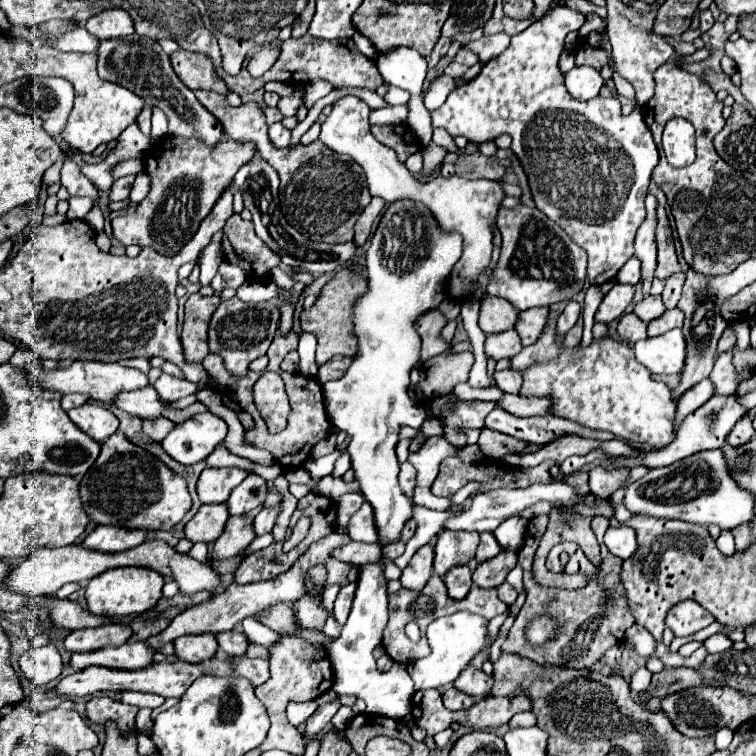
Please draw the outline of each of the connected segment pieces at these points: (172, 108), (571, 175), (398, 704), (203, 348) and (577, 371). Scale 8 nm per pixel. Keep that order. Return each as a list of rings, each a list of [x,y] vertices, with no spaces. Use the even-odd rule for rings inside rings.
[[[136,33],[122,39],[106,39],[106,41],[100,41],[96,55],[98,55],[98,63],[96,63],[98,73],[104,81],[110,81],[134,91],[138,97],[142,97],[154,107],[160,107],[168,115],[170,135],[178,135],[178,137],[194,135],[206,145],[216,145],[216,141],[220,141],[220,137],[224,135],[224,131],[220,129],[220,123],[216,123],[216,117],[212,117],[212,113],[208,113],[194,97],[194,93],[178,79],[178,75],[170,65],[170,57],[162,51],[162,47],[154,39],[142,37]]]
[[[566,5],[552,7],[540,21],[514,35],[506,51],[488,61],[476,79],[456,87],[446,103],[432,111],[432,125],[444,127],[452,137],[462,135],[476,145],[508,133],[512,137],[514,155],[528,175],[536,209],[556,221],[568,237],[588,253],[588,281],[592,285],[602,285],[612,281],[620,267],[634,255],[634,235],[644,221],[644,197],[648,193],[652,169],[658,165],[658,149],[638,107],[630,115],[622,115],[616,97],[598,95],[592,101],[578,101],[566,91],[558,59],[564,51],[566,35],[578,31],[584,21],[586,17],[582,13],[572,11]],[[528,123],[530,147],[526,141]]]
[[[382,561],[366,563],[360,567],[358,581],[356,581],[356,597],[352,603],[352,611],[348,621],[342,627],[338,639],[330,643],[328,657],[334,669],[334,685],[332,689],[338,695],[354,695],[364,699],[366,713],[382,715],[392,719],[404,719],[412,711],[412,695],[414,695],[414,681],[408,675],[406,667],[392,667],[386,673],[376,669],[376,659],[372,657],[374,647],[382,643],[382,631],[388,621],[388,591],[386,591],[386,577]]]
[[[192,293],[186,301],[186,317],[182,327],[182,345],[186,361],[200,363],[208,351],[208,325],[218,309],[219,296],[204,297],[200,293]]]
[[[602,337],[602,339],[592,339],[588,347],[562,347],[558,357],[554,361],[546,363],[536,363],[528,367],[528,397],[550,397],[550,409],[552,415],[580,423],[590,429],[602,429],[614,433],[622,441],[630,443],[648,443],[648,445],[666,445],[670,443],[672,431],[674,431],[674,413],[676,413],[676,403],[670,397],[670,389],[654,381],[634,357],[634,349],[628,347],[626,343],[614,341],[612,337]]]

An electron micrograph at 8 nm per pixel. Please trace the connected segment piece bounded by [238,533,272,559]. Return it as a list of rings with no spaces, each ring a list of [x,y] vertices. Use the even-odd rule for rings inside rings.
[[[268,533],[268,535],[262,535],[262,537],[256,537],[238,557],[240,559],[244,559],[244,557],[248,557],[250,553],[254,553],[254,551],[260,551],[260,549],[264,549],[264,547],[268,547],[272,543],[272,533]]]

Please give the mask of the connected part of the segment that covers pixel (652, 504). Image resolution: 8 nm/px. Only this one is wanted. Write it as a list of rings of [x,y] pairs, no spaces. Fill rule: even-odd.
[[[722,449],[696,453],[668,467],[650,469],[626,489],[624,503],[632,513],[648,513],[652,517],[680,519],[698,525],[714,523],[720,531],[732,531],[754,519],[754,495],[734,481]],[[712,483],[716,483],[716,489],[712,489]]]

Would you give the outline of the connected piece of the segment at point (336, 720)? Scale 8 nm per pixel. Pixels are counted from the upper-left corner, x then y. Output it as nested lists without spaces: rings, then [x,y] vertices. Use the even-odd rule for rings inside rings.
[[[342,707],[342,709],[332,717],[332,725],[334,725],[334,727],[348,727],[348,723],[350,723],[352,717],[354,717],[352,709],[350,709],[350,707]]]

